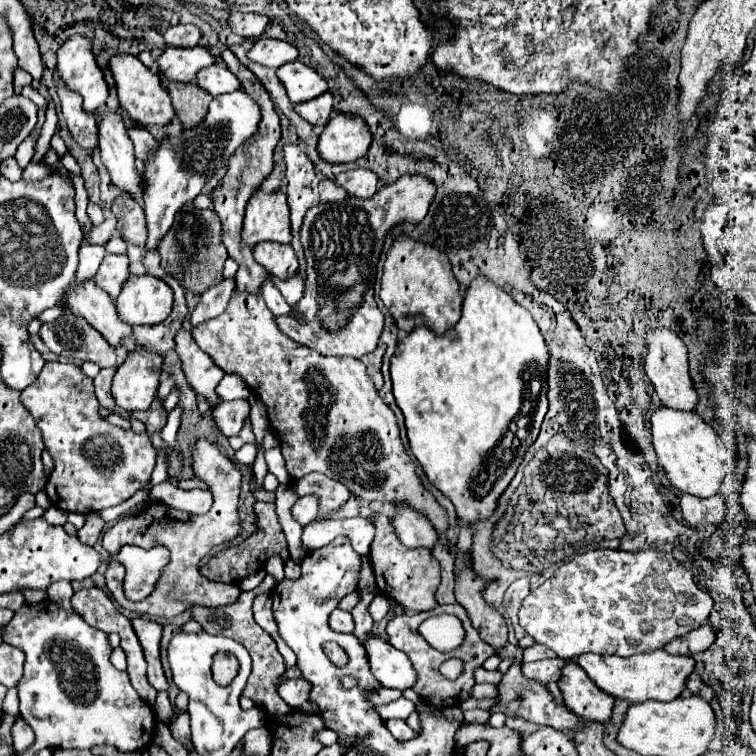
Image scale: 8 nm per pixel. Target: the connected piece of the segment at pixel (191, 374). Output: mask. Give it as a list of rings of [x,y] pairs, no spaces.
[[[188,331],[176,335],[176,353],[182,359],[182,369],[190,387],[198,395],[204,395],[210,409],[214,409],[220,403],[220,397],[216,397],[216,385],[220,383],[220,377],[224,377],[224,371],[216,367],[204,351],[200,351]]]

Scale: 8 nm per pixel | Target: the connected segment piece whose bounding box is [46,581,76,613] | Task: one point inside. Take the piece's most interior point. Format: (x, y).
(60, 593)

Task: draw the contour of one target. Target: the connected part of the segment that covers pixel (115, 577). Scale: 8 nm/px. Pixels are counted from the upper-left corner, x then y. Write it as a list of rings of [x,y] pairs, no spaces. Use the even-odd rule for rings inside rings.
[[[196,439],[192,445],[192,471],[194,479],[204,481],[210,487],[210,493],[214,495],[214,505],[206,515],[192,515],[186,511],[178,511],[166,503],[152,503],[138,511],[136,515],[122,517],[118,523],[106,529],[102,535],[102,547],[108,551],[108,569],[104,573],[106,577],[106,589],[112,593],[112,597],[118,601],[120,607],[138,613],[148,615],[148,619],[174,619],[180,615],[188,605],[204,605],[204,607],[220,607],[220,605],[232,605],[242,595],[242,589],[238,585],[226,585],[216,583],[200,575],[198,563],[200,559],[216,545],[228,543],[232,537],[240,531],[240,519],[238,519],[238,493],[240,493],[240,469],[230,461],[230,457],[220,451],[214,443],[208,439]],[[124,543],[146,543],[146,545],[166,545],[170,549],[170,563],[164,567],[164,573],[160,581],[156,581],[156,589],[142,601],[130,601],[124,595],[122,581],[124,581],[124,567],[116,561],[116,553],[120,551],[120,545]]]

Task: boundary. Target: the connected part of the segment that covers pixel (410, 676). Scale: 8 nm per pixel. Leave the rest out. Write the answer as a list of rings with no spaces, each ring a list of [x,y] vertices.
[[[370,633],[368,641],[364,641],[364,649],[370,661],[372,675],[384,685],[392,689],[408,689],[416,681],[416,671],[410,663],[410,659],[394,649],[390,643],[380,639],[378,635]]]

